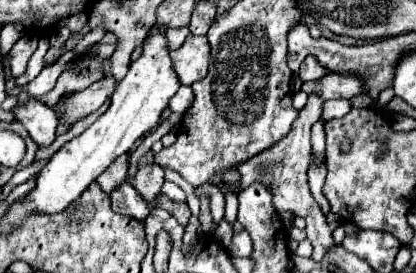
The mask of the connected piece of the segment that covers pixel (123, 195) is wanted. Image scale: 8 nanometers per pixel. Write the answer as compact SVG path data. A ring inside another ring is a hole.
M122 182L122 186L118 186L114 192L110 192L110 202L112 208L122 214L122 216L130 216L136 220L144 220L146 214L150 212L148 204L144 202L144 198L126 182Z

